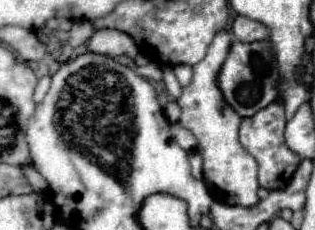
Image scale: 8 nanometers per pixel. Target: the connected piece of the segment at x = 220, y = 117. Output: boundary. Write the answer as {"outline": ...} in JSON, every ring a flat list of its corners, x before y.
{"outline":[[220,31,214,41,210,43,206,57,196,63,192,83,184,87,182,95,178,97,178,105,182,109,180,123,194,133,202,147,204,157,204,181,212,193,212,197,226,205,240,205,240,207,252,207,258,203,258,163,256,159,240,145,238,141,238,127,240,127,240,115,234,113,234,109,224,103,222,93,216,85,218,67,222,67,226,59,226,51,230,47,230,35,226,31]]}

